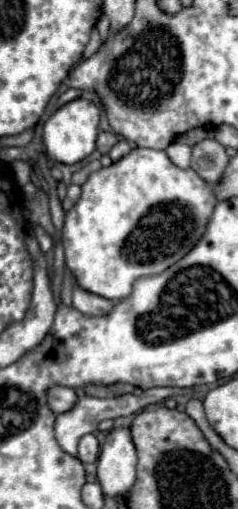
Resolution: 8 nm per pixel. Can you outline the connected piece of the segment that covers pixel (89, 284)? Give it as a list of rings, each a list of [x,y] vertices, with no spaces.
[[[133,149],[117,163],[91,173],[81,189],[81,199],[65,215],[65,265],[81,289],[111,301],[125,299],[137,277],[161,273],[189,253],[201,239],[217,203],[211,185],[205,183],[193,169],[177,169],[165,151],[155,149]]]

